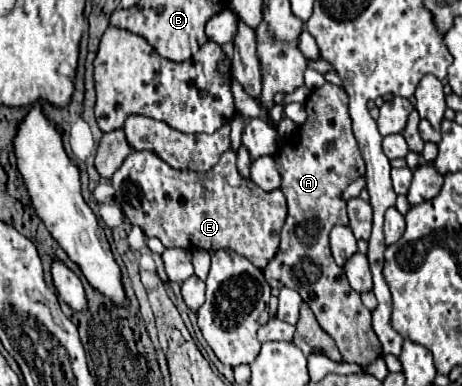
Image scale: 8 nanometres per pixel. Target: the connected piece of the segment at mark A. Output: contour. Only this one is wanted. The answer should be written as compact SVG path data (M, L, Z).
M325 83L323 87L315 89L313 97L305 103L305 107L307 107L307 121L295 131L295 135L291 139L281 139L277 153L273 155L277 169L281 173L281 191L287 199L289 213L287 213L287 221L281 231L279 251L267 263L263 273L271 287L277 287L277 289L291 287L291 289L299 291L303 301L315 313L319 325L335 339L335 343L343 355L343 361L369 365L377 357L381 357L381 343L371 325L371 311L361 303L359 293L349 287L345 271L341 267L337 267L337 263L333 261L331 249L329 249L331 229L335 225L349 225L347 203L341 195L351 181L365 175L365 163L363 163L359 145L355 141L355 135L351 131L349 97L341 87L337 87L333 83Z

